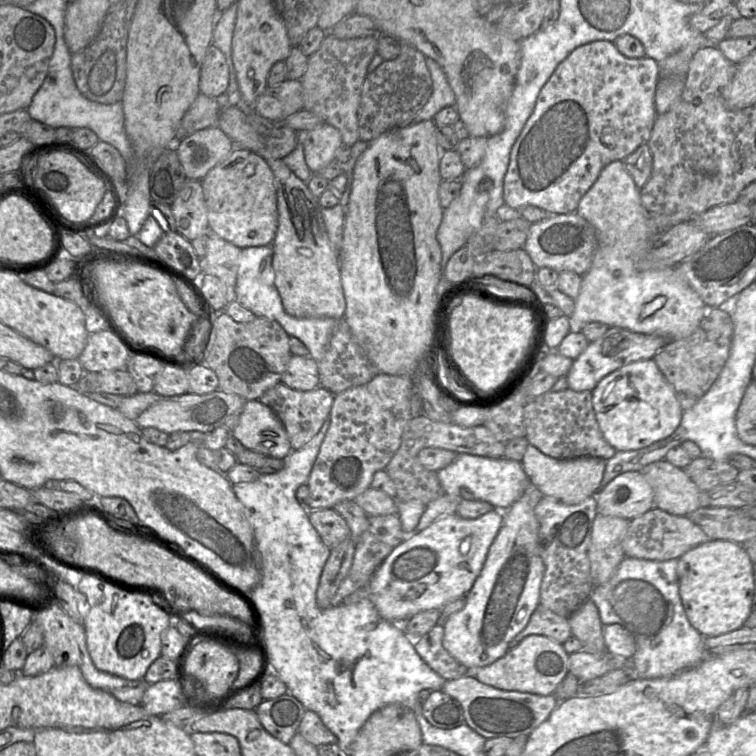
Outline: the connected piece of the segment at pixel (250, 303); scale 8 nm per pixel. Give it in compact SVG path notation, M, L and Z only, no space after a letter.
M271 244L243 248L238 258L236 302L256 317L279 322L281 297L275 286Z

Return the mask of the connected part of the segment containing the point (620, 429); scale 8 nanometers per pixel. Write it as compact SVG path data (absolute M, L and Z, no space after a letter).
M653 359L629 363L602 378L592 390L592 405L604 438L617 452L642 449L667 438L683 415L674 389Z

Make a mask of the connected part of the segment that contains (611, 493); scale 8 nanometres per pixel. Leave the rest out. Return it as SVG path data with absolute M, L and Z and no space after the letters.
M641 471L615 477L597 494L597 513L631 520L653 507L654 491Z

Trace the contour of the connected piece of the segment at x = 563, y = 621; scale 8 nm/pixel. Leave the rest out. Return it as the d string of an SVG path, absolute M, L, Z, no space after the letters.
M539 605L532 614L529 623L514 639L509 643L509 649L515 648L529 635L544 635L559 644L572 636L569 618L562 617Z

